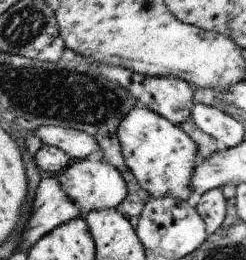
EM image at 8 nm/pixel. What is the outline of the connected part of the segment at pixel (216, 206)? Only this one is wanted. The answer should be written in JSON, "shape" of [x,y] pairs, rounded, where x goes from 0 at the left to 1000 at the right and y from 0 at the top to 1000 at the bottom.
{"shape":[[[874,723],[801,754],[785,788],[829,846],[837,892],[850,904],[870,900],[911,854],[923,812],[923,769],[902,746],[902,727]]]}

